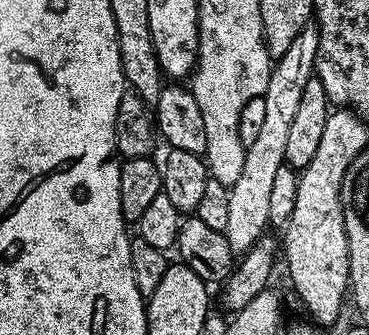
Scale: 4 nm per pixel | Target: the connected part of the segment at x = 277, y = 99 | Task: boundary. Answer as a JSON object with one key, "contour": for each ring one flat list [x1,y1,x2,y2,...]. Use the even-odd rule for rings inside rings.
{"contour":[[310,23,300,32,298,39,290,43,286,55,275,58,270,83,264,92,266,99,266,112,259,134,254,138,254,143,246,146,246,163,242,167,242,175,238,183,230,186,228,198,230,208,228,221,223,233,230,243,233,254,243,255,265,236,269,228,270,195,272,194,274,178,278,167,286,164,286,142,290,126,302,100,302,91,306,83,316,71,316,56,318,55,318,35,320,30,315,24]]}

